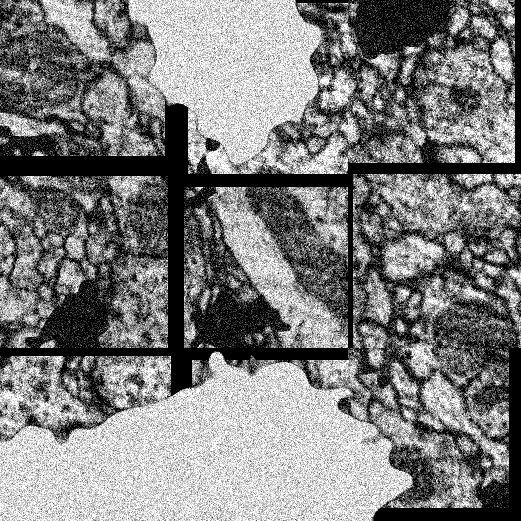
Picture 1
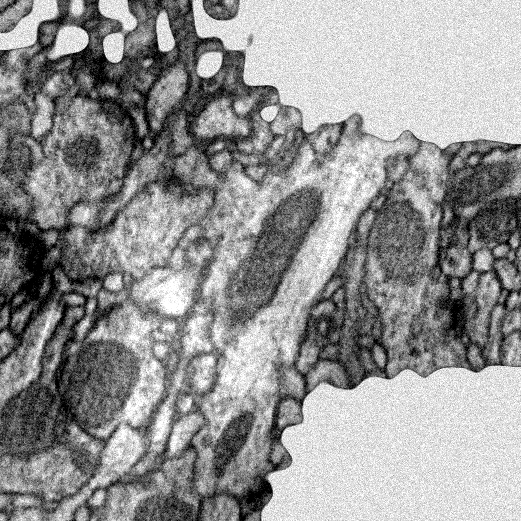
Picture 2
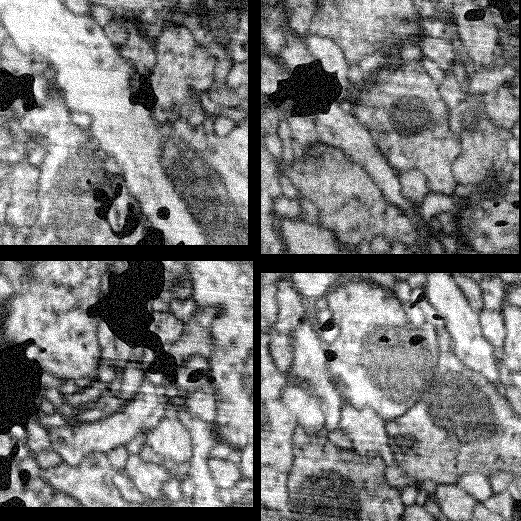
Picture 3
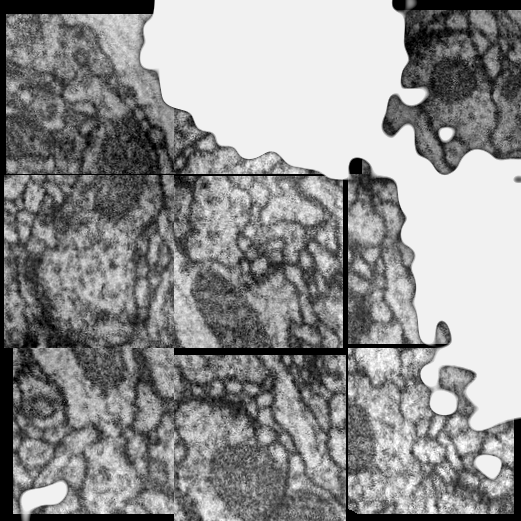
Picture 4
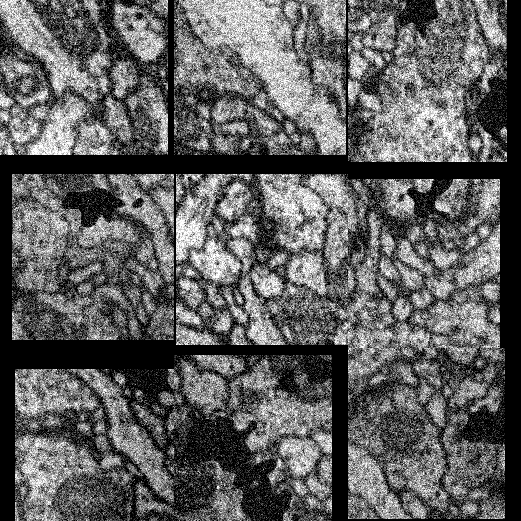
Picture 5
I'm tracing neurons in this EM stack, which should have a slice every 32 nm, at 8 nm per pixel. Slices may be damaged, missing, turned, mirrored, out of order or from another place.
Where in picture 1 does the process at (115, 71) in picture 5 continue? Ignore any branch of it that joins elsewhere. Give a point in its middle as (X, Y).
(380, 308)

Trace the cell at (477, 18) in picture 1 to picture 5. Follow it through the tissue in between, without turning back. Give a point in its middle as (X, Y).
(424, 368)

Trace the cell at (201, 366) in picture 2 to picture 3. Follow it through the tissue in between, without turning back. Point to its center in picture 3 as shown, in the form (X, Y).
(281, 350)

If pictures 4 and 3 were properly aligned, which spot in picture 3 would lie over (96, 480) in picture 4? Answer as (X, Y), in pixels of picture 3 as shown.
(227, 353)

